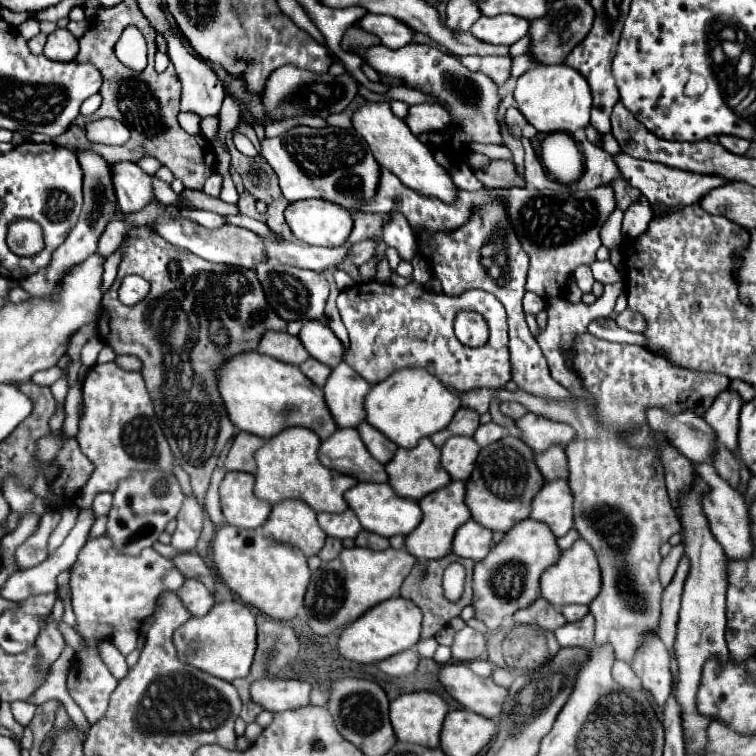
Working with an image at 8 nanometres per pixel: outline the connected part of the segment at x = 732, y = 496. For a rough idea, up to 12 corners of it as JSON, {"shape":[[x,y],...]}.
{"shape":[[710,462],[696,472],[710,486],[702,506],[728,558],[750,558],[746,498]]}

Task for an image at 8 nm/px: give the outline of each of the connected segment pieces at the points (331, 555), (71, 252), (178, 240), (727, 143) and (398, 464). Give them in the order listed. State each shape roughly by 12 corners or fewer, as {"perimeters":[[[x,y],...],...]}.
{"perimeters":[[[326,538],[324,548],[318,556],[330,562],[342,552],[342,542],[338,538]],[[76,152],[84,206],[52,262],[20,280],[30,296],[48,296],[62,276],[96,250],[118,208],[108,162]],[[176,206],[154,220],[172,246],[208,262],[254,268],[266,260],[258,234],[208,230]],[[720,136],[722,144],[732,154],[744,154],[750,146],[744,138]],[[398,448],[386,472],[398,496],[420,500],[450,482],[440,448]]]}

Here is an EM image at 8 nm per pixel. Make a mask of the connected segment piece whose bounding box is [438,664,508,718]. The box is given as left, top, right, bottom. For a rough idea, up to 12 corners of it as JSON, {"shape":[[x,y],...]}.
{"shape":[[448,664],[438,680],[466,710],[498,718],[506,688]]}

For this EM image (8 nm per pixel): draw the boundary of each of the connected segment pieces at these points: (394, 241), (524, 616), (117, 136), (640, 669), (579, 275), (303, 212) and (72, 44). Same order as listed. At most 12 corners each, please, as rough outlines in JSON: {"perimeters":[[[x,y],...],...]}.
{"perimeters":[[[390,212],[382,228],[384,242],[402,260],[412,260],[418,244],[408,220]],[[544,598],[514,614],[518,624],[556,630],[564,616]],[[114,118],[86,126],[94,144],[126,144],[130,130]],[[658,636],[642,640],[632,670],[664,706],[672,692],[670,654]],[[578,266],[574,276],[582,292],[590,292],[594,278],[590,266]],[[328,200],[286,208],[296,238],[336,248],[354,228],[346,208]],[[66,28],[48,36],[44,54],[50,60],[72,62],[78,40]]]}

